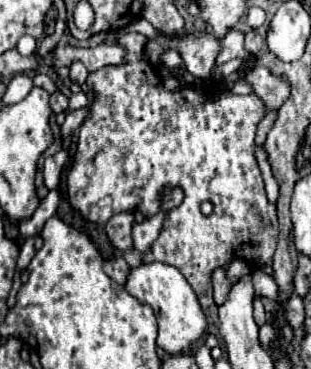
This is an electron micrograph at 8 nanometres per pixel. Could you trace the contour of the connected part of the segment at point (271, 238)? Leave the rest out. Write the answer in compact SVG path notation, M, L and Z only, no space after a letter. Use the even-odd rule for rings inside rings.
M123 34L117 44L121 44L125 48L125 58L121 64L117 66L103 66L95 72L89 74L87 78L87 88L93 90L93 100L89 104L89 114L85 118L85 122L81 124L79 128L79 138L77 138L77 150L75 150L75 158L73 158L73 166L69 170L69 176L67 176L67 196L69 196L69 202L75 210L79 210L83 214L83 218L91 220L91 222L99 222L99 224L105 224L109 220L109 216L115 216L119 212L143 212L147 218L155 216L157 212L163 212L161 208L161 196L163 196L163 190L169 188L169 186L179 186L185 194L183 202L173 208L173 210L167 210L165 212L165 222L163 222L163 230L159 234L159 238L155 240L155 244L151 246L151 250L143 256L145 262L163 262L163 264L171 264L175 266L183 276L185 280L191 284L191 288L195 290L197 294L197 300L203 308L211 306L213 304L213 292L211 292L211 272L215 268L223 268L227 266L229 262L237 260L237 258L243 258L247 262L251 262L251 266L255 268L261 268L265 270L267 274L271 274L271 256L275 252L275 246L277 246L277 232L279 232L279 226L277 226L277 210L273 204L269 204L267 196L265 196L265 186L263 186L263 178L261 178L261 172L259 172L259 166L257 166L257 160L255 160L255 130L257 130L257 124L259 120L265 116L265 108L263 108L263 102L255 96L255 94L249 94L249 96L237 96L237 94L231 94L227 88L221 88L217 82L207 82L207 84L201 84L199 88L195 86L187 86L187 88L179 88L175 92L167 92L161 84L161 78L157 74L157 70L145 60L145 44L147 44L147 38L143 34ZM209 200L213 204L213 214L211 216L203 216L201 214L201 204Z

